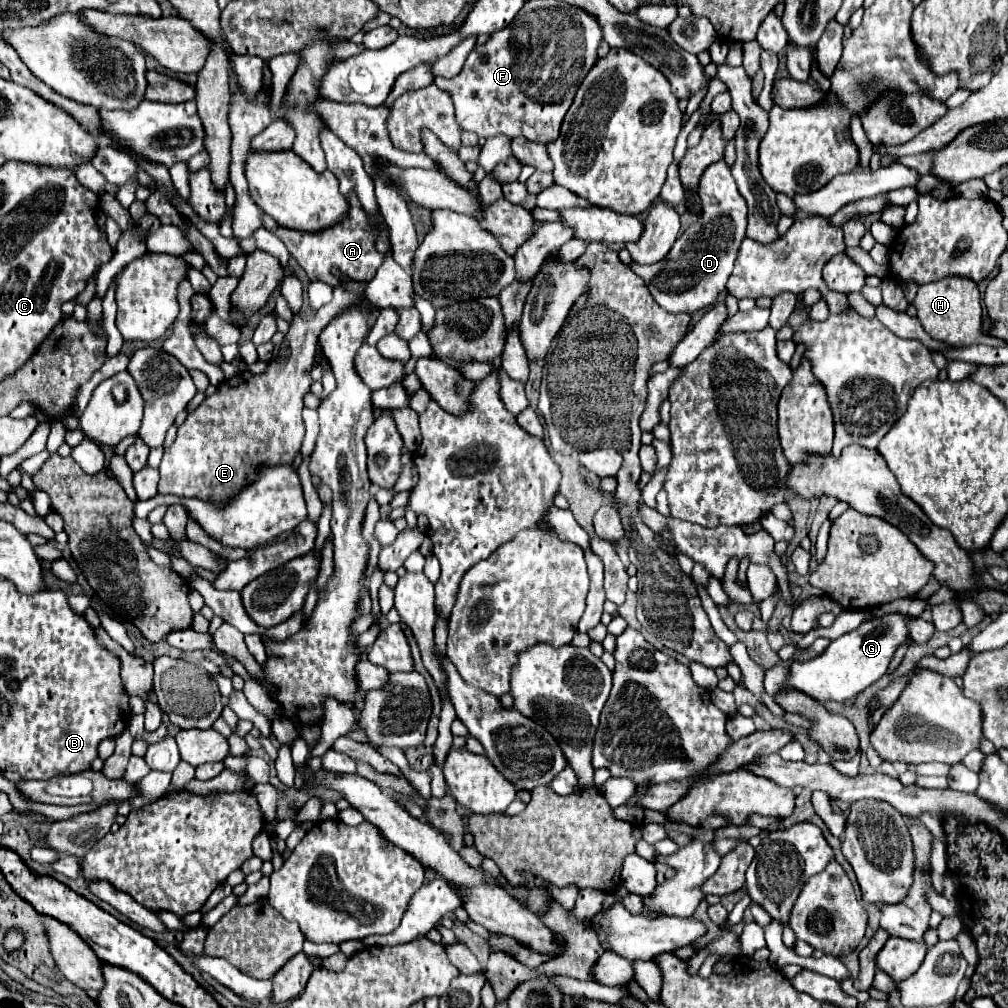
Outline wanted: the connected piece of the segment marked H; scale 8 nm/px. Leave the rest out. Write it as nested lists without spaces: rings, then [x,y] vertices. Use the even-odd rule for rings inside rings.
[[[945,277],[933,283],[927,283],[919,289],[913,305],[917,307],[917,317],[923,323],[923,329],[939,341],[945,341],[953,347],[969,347],[975,343],[987,343],[987,337],[981,335],[983,305],[981,293],[973,279],[965,277]]]

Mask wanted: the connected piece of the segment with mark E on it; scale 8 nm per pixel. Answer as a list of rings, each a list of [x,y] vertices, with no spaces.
[[[335,289],[331,303],[321,307],[311,321],[303,321],[295,315],[281,347],[275,347],[273,363],[267,363],[265,373],[251,375],[249,371],[243,371],[225,379],[211,397],[205,397],[177,429],[175,443],[163,453],[159,465],[161,495],[227,503],[255,479],[259,467],[293,463],[305,435],[301,411],[305,407],[303,397],[313,383],[311,369],[315,365],[317,335],[321,327],[343,311],[343,307],[349,307],[349,303],[353,303],[353,295]]]

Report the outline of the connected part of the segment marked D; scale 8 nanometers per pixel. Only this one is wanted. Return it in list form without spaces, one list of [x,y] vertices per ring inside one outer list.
[[[725,157],[709,165],[699,179],[699,197],[703,201],[701,225],[691,225],[681,239],[675,241],[669,255],[653,265],[633,263],[631,269],[647,283],[653,299],[669,313],[695,313],[715,301],[715,297],[725,291],[727,277],[733,271],[733,263],[739,245],[745,237],[747,225],[747,205],[739,195],[735,179],[725,163]]]

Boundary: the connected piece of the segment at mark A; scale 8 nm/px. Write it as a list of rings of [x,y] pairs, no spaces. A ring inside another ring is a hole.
[[[349,193],[347,199],[349,199],[349,205],[351,205],[351,211],[349,211],[347,219],[343,223],[337,223],[335,227],[329,227],[327,231],[315,233],[315,235],[301,233],[301,231],[289,231],[289,229],[279,227],[271,217],[267,217],[267,215],[261,217],[263,227],[267,231],[275,233],[287,245],[289,253],[307,271],[311,281],[319,279],[319,281],[329,283],[331,287],[337,287],[339,279],[331,275],[333,267],[337,267],[341,273],[349,275],[355,281],[369,281],[369,279],[373,279],[375,271],[379,269],[379,265],[383,261],[383,257],[375,249],[375,231],[373,231],[373,225],[369,221],[369,215],[363,211],[359,199],[353,193]]]

